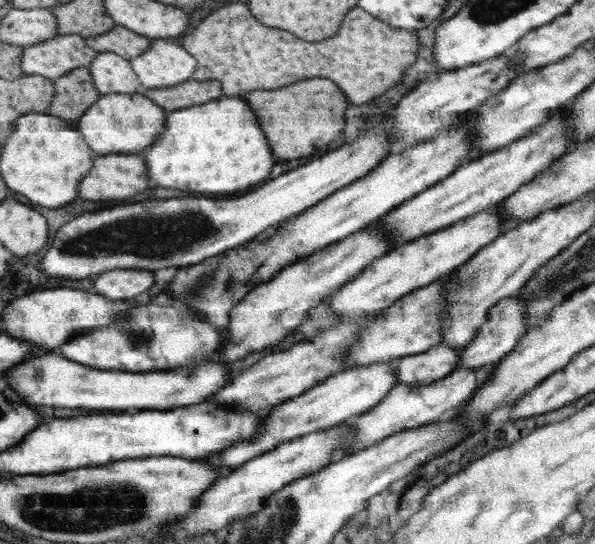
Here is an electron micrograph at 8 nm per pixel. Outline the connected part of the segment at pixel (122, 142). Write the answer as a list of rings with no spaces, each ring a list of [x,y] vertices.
[[[142,90],[133,94],[108,93],[100,94],[96,103],[84,112],[84,115],[78,119],[74,126],[82,134],[86,145],[90,147],[90,150],[96,156],[137,154],[142,153],[144,149],[148,149],[148,145],[152,145],[156,141],[158,135],[163,132],[164,121],[167,116],[168,112],[164,111],[159,105],[154,104],[151,99],[148,99]]]

